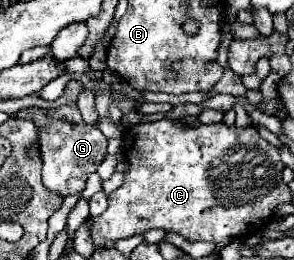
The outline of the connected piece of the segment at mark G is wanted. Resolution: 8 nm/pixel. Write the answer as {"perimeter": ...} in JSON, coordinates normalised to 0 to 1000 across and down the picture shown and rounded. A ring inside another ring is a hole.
{"perimeter":[[[197,408],[190,423],[150,423],[150,438],[170,454],[170,477],[150,492],[129,492],[129,531],[136,531],[136,592],[150,615],[143,646],[143,692],[150,715],[170,738],[231,754],[286,731],[299,669],[327,662],[340,623],[361,600],[361,562],[367,538],[361,523],[327,492],[306,485],[279,462],[272,423],[259,408]]]}

